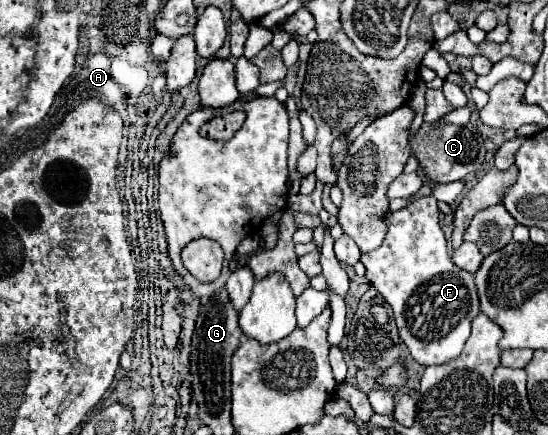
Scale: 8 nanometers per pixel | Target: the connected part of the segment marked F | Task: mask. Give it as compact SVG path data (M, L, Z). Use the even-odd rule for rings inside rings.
M424 196L388 214L386 222L388 234L382 246L360 258L366 266L366 278L392 306L400 338L418 364L454 360L470 336L470 322L480 312L480 304L474 276L452 264L440 228L438 202L434 196Z

